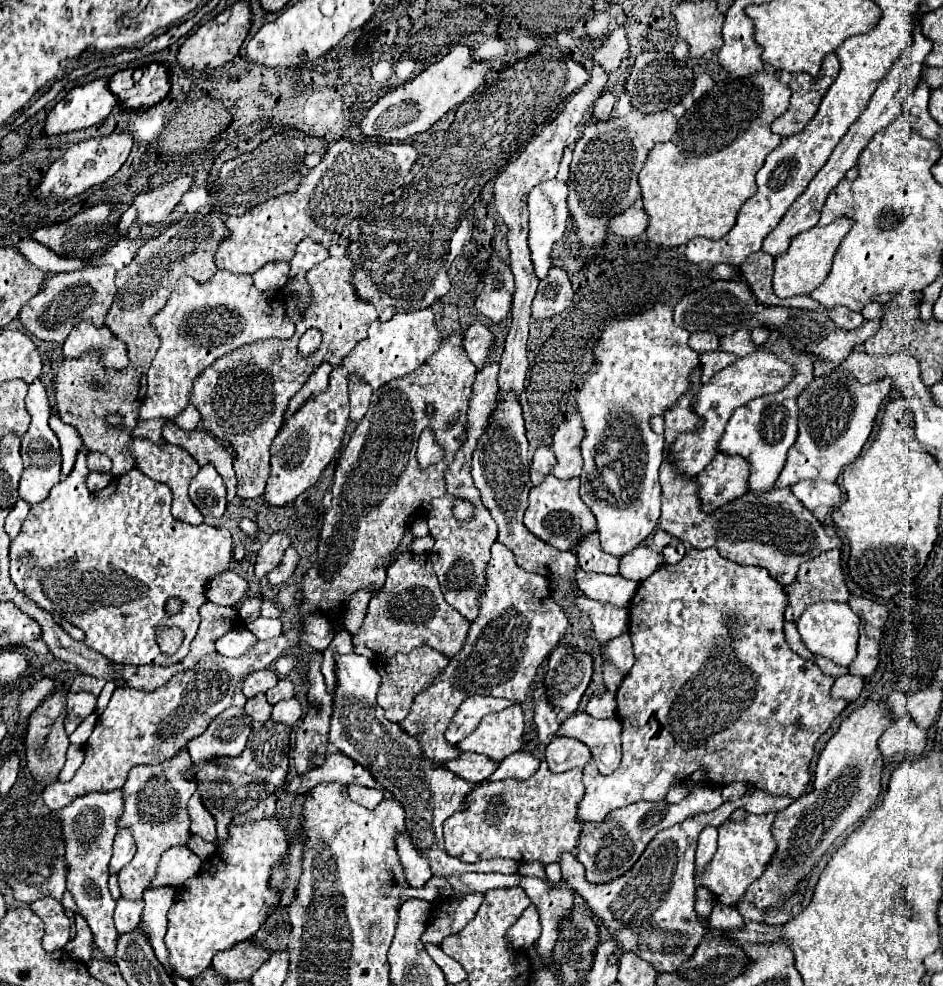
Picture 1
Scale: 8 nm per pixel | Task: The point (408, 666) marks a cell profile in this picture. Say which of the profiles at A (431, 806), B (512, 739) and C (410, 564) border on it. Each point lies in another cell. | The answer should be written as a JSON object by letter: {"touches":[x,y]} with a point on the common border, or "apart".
{"A":{"touches":[377,696]},"B":"apart","C":{"touches":[414,648]}}

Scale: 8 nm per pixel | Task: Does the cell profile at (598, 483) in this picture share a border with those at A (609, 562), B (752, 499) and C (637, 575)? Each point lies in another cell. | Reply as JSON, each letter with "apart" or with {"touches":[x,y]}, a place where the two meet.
{"A":{"touches":[605,550]},"B":{"touches":[659,480]},"C":{"touches":[631,550]}}

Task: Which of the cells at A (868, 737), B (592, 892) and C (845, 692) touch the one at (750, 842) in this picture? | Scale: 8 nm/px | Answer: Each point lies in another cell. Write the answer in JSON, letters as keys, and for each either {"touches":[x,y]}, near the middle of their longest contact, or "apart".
{"A":{"touches":[768,861]},"B":{"touches":[760,815]},"C":"apart"}

